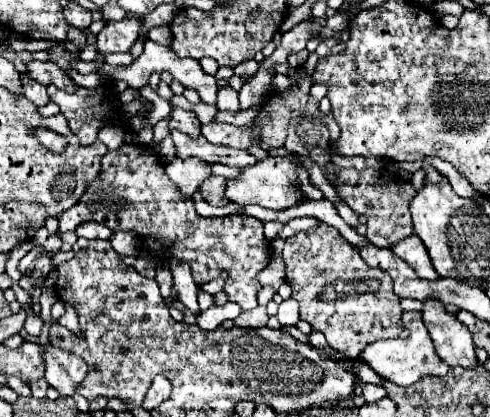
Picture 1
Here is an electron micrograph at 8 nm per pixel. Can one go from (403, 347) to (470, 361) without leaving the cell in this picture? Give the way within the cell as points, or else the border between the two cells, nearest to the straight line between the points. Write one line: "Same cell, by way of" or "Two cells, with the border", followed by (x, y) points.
Two cells, with the border (421, 312), (422, 320), (424, 321), (424, 324), (426, 325), (426, 328), (428, 329), (430, 336), (432, 337), (438, 356), (449, 367)

